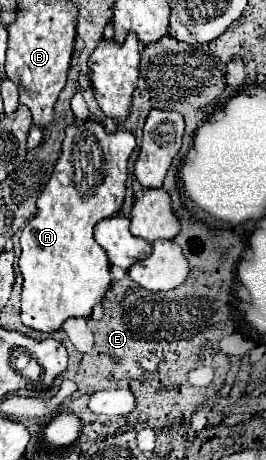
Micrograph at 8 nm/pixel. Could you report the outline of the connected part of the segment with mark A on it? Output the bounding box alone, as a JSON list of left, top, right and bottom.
[20,121,136,333]

